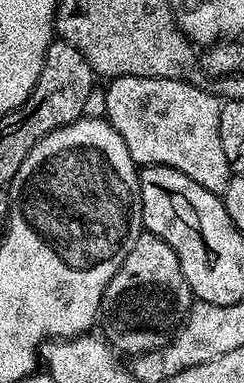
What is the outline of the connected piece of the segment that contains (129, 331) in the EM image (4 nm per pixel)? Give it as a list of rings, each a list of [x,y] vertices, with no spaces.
[[[143,232],[135,240],[135,244],[131,244],[127,260],[119,264],[119,272],[115,272],[115,276],[111,276],[107,284],[105,294],[101,298],[99,326],[105,329],[104,337],[109,345],[122,355],[136,356],[150,350],[159,350],[162,346],[169,345],[173,341],[173,335],[185,325],[189,308],[194,301],[194,296],[185,282],[183,268],[179,268],[179,256],[175,256],[171,244],[167,244],[159,236]]]

